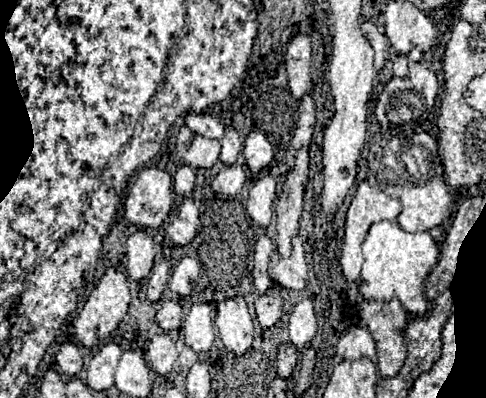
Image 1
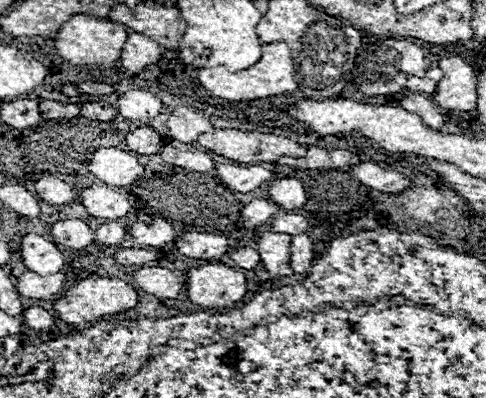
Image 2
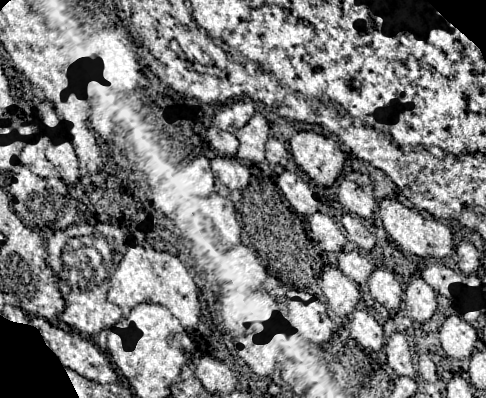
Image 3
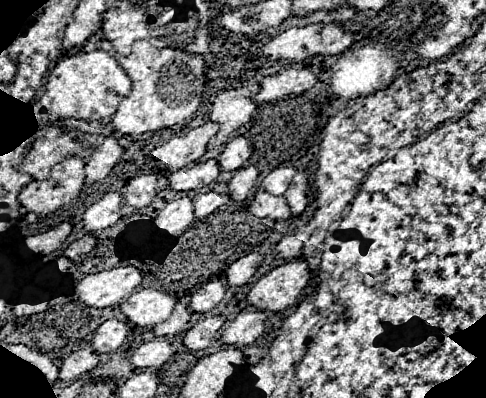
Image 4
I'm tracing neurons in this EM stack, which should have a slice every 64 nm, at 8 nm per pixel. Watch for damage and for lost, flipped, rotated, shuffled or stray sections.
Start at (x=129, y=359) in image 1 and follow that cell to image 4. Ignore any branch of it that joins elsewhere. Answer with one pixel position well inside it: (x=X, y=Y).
(x=141, y=387)

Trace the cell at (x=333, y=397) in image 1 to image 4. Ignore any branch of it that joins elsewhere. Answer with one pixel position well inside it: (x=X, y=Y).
(x=66, y=181)

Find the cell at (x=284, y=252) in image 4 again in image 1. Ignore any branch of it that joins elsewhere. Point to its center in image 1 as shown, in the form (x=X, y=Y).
(x=183, y=182)

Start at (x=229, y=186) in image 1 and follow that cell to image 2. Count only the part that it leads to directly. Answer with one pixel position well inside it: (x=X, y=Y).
(x=259, y=212)

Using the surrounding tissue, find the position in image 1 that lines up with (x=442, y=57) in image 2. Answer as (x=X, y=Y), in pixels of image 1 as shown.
(x=433, y=47)

